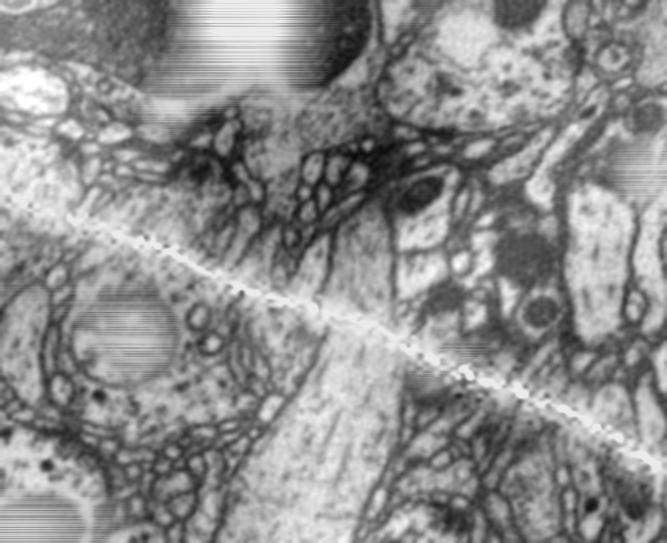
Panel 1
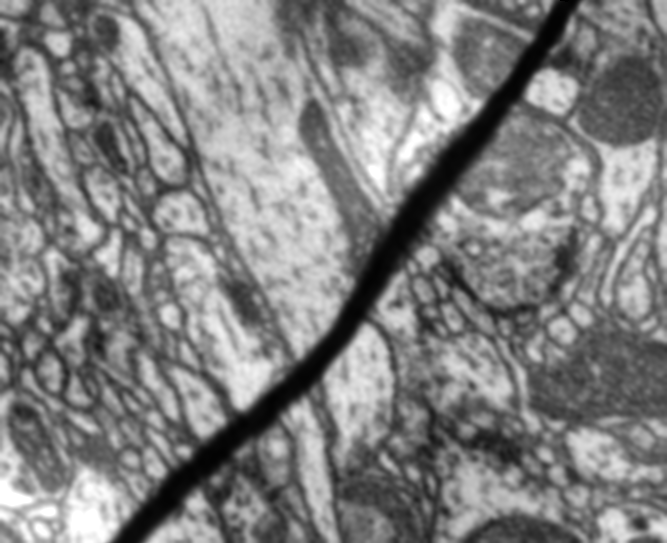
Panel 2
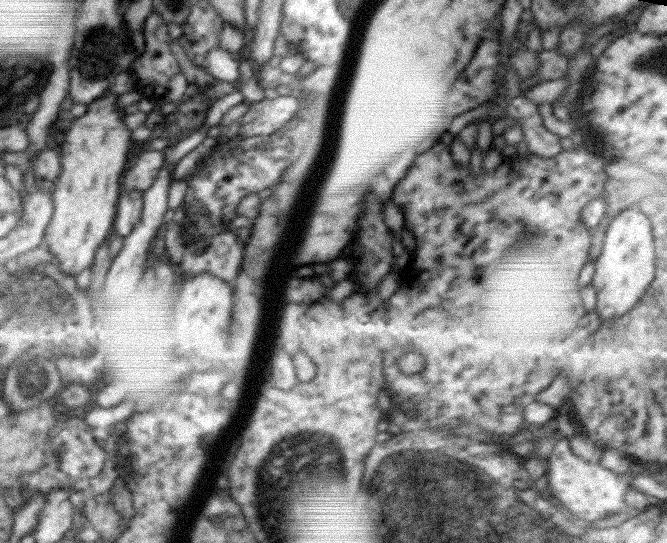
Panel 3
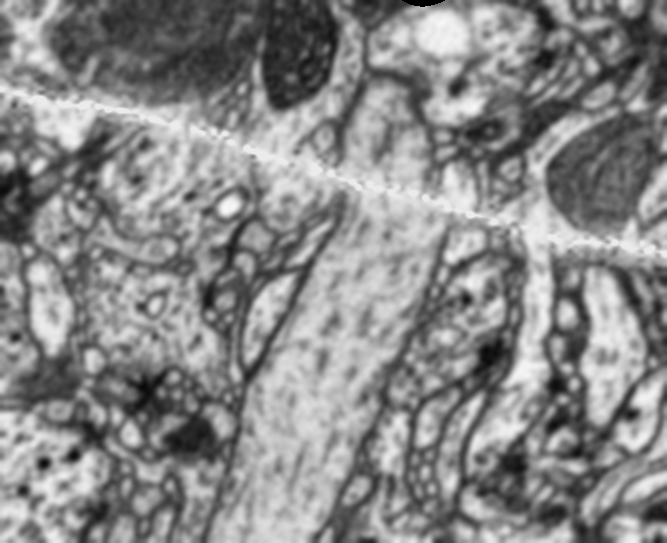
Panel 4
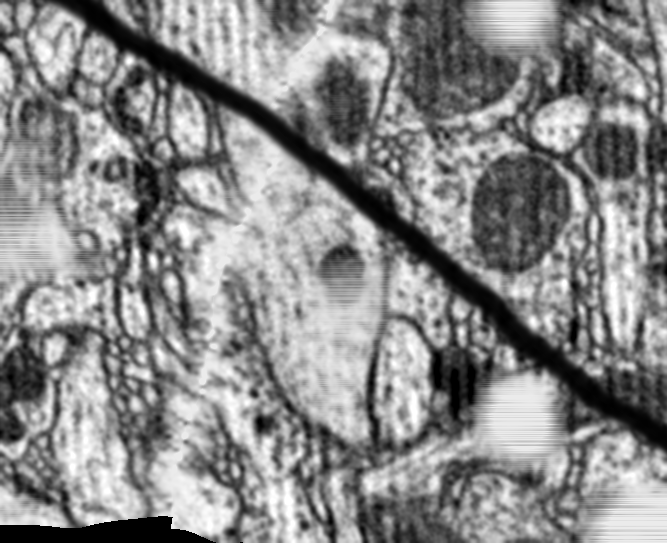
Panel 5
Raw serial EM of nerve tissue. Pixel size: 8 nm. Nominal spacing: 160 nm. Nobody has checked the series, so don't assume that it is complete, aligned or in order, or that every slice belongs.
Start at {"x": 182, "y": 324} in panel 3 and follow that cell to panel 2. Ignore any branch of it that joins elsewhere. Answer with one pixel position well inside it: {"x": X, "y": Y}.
{"x": 168, "y": 164}

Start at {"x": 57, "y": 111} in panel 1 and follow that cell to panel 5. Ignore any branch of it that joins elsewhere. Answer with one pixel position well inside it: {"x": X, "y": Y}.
{"x": 560, "y": 124}

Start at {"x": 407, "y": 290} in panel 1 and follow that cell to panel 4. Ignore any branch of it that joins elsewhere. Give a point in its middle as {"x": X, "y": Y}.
{"x": 463, "y": 243}

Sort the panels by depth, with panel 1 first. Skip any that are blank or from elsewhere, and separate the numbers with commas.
1, 3, 4, 5, 2

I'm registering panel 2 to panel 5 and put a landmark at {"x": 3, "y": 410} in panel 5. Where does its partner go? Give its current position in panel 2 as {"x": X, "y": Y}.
{"x": 7, "y": 468}

